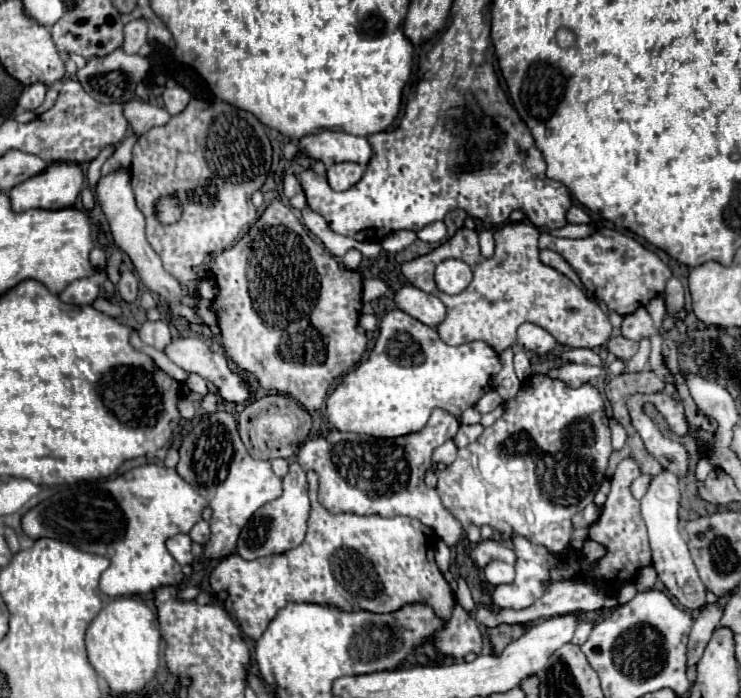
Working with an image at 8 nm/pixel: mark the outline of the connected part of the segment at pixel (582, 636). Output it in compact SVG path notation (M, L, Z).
M582 620L580 624L578 624L578 628L576 628L576 632L574 632L574 638L572 638L572 642L584 642L586 638L588 638L588 634L590 634L590 630L592 630L592 622L590 620Z

